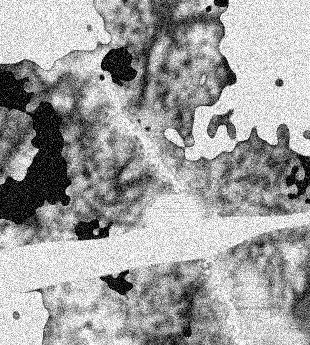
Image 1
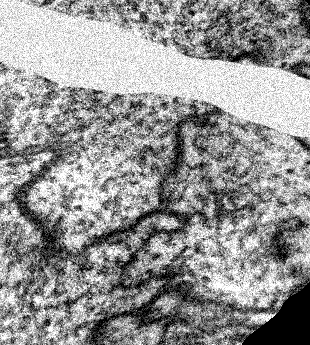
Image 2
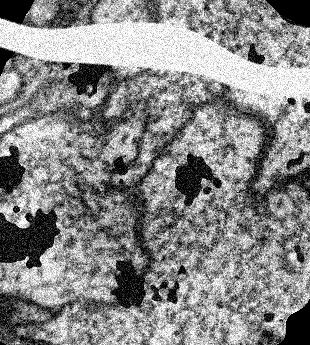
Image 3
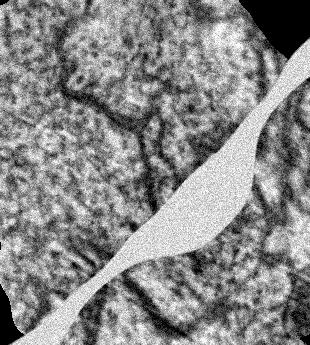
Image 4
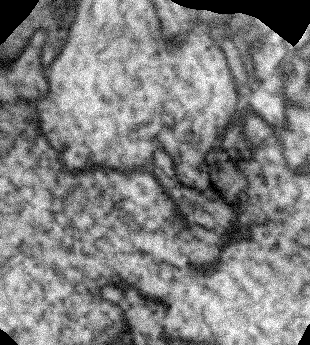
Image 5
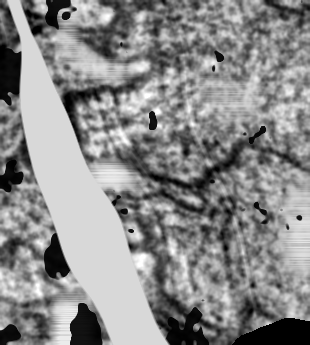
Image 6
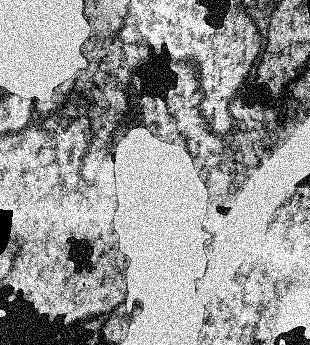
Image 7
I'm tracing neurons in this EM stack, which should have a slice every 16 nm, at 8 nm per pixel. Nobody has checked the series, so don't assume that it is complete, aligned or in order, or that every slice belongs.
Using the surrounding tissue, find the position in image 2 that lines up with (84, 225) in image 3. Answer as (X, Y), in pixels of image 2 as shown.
(227, 185)

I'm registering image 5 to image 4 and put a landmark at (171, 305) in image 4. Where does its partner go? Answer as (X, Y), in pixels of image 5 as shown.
(198, 252)

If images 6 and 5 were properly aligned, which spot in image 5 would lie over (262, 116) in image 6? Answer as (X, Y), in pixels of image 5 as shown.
(36, 180)

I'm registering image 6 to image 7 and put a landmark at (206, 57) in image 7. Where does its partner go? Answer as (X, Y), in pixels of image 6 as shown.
(66, 89)

